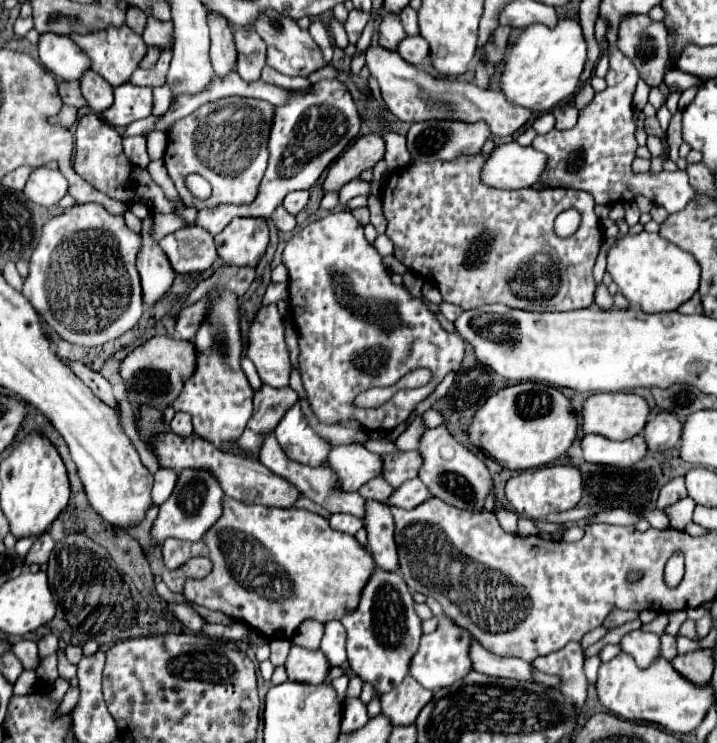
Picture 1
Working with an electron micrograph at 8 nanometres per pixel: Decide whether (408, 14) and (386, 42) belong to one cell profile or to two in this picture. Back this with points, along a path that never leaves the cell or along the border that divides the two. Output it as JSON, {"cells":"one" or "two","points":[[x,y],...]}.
{"cells":"two","points":[[399,15],[403,27],[409,35]]}

